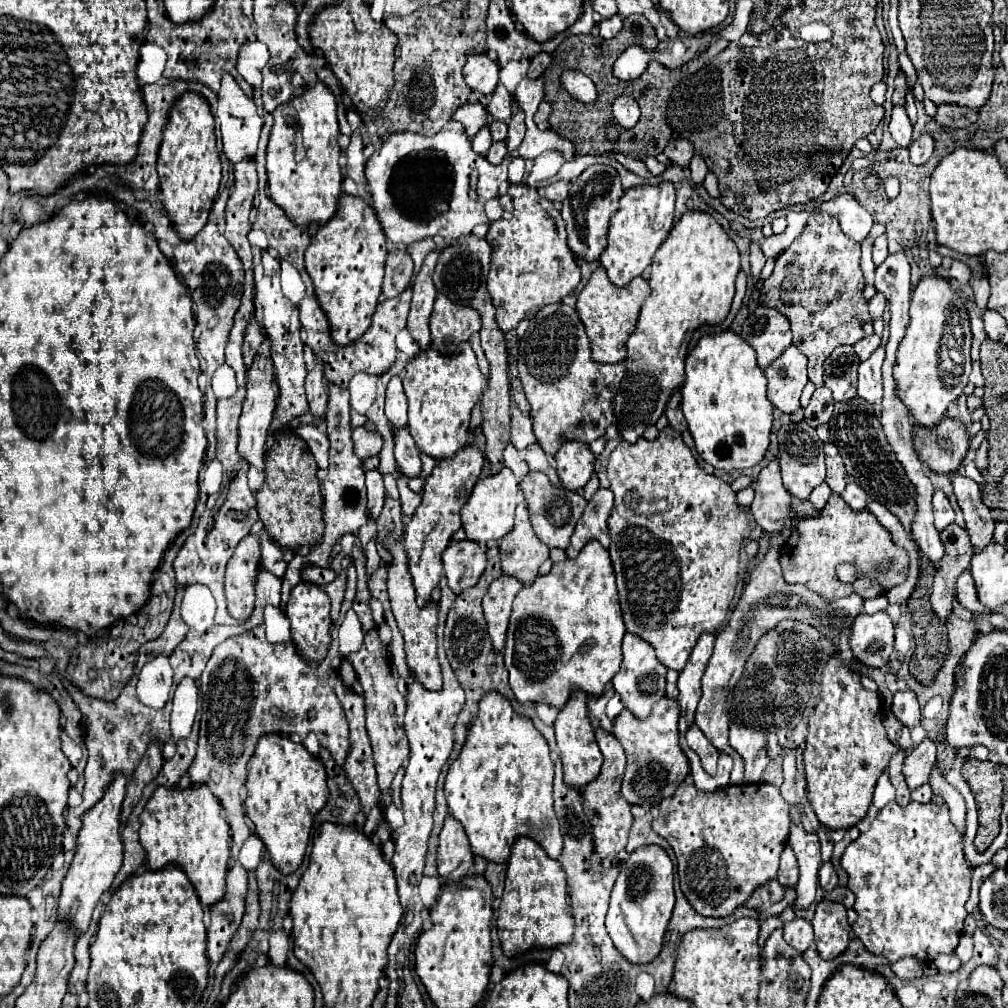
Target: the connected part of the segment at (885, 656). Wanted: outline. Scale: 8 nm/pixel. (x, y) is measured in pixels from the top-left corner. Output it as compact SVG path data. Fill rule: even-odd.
M885 612L859 614L851 626L853 656L871 668L883 668L893 652L893 620Z

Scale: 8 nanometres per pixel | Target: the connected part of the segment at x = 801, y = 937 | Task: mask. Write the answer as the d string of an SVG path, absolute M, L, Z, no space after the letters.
M795 918L791 922L787 922L783 926L785 930L785 940L789 946L793 946L795 950L799 950L801 954L809 948L809 944L813 942L813 926L811 922L803 920L803 918Z

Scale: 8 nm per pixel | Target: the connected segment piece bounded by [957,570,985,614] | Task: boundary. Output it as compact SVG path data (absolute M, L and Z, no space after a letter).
M965 570L957 580L957 600L959 600L961 606L971 610L973 614L983 614L985 612L985 606L977 598L977 590L973 586L973 578L971 578L969 570Z

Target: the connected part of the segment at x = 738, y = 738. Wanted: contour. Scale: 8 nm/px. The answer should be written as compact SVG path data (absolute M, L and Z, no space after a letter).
M731 724L729 744L745 762L745 782L757 782L765 766L769 764L769 756L765 750L765 734L739 724Z

